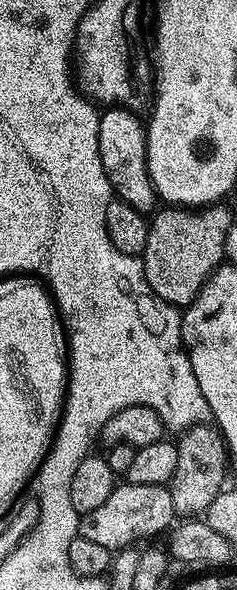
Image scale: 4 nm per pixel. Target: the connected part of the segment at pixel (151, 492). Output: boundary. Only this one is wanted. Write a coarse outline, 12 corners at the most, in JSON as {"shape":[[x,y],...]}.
{"shape":[[118,483],[78,536],[117,551],[175,521],[167,486]]}

